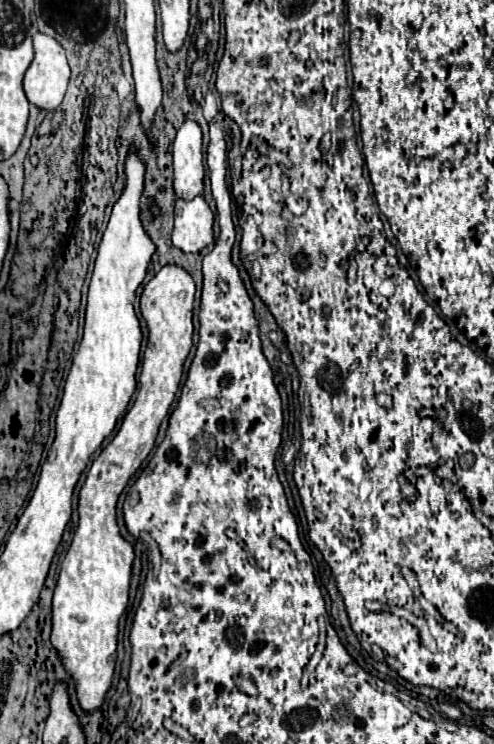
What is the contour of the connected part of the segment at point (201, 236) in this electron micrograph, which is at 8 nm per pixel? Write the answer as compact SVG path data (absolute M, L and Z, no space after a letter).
M194 197L190 201L178 199L174 207L174 231L172 231L172 243L184 251L184 253L200 253L204 247L208 247L214 241L214 215L204 201L204 197Z

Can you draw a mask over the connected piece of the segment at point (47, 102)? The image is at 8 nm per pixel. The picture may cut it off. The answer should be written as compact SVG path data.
M44 33L34 35L34 53L36 53L34 61L30 63L30 67L24 75L24 93L26 93L28 101L34 103L38 109L52 111L62 103L66 85L70 79L70 67L66 61L66 53L64 53L64 47L56 39L48 37Z

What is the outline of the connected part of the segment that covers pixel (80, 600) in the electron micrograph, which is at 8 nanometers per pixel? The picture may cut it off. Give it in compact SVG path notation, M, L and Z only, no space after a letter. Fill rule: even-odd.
M178 265L162 267L144 287L140 311L148 325L148 345L144 351L140 389L134 405L122 419L114 439L102 449L86 473L78 495L80 523L72 545L62 561L52 601L50 643L62 667L74 679L78 703L86 715L96 713L114 679L120 617L128 607L134 547L120 535L116 523L116 503L142 461L154 447L158 427L166 417L182 381L184 361L192 349L192 309L196 285Z

